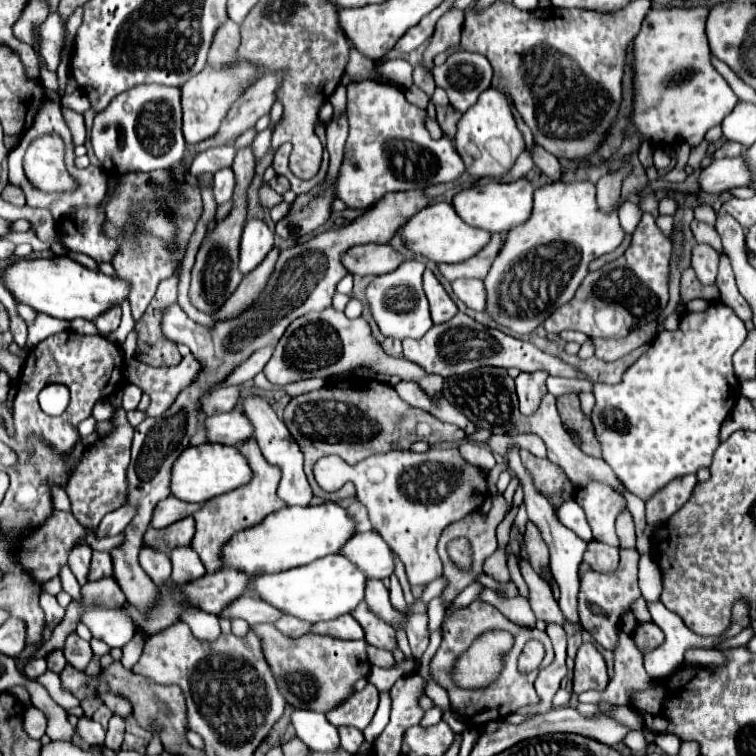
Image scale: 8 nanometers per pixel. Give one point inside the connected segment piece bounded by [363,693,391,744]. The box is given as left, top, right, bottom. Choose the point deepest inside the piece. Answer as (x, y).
(381, 717)

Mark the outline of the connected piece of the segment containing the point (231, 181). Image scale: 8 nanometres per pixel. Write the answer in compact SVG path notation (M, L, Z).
M222 168L214 174L214 198L218 204L224 204L232 198L232 190L236 186L234 172L230 168Z

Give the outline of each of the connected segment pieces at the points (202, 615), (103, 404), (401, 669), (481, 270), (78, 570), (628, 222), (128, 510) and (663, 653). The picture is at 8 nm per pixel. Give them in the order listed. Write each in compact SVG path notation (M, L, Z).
M186 608L180 614L180 620L184 620L196 638L200 640L214 640L220 634L220 624L218 624L218 616L216 614L208 614L200 608Z
M100 400L96 406L94 406L94 410L92 410L92 416L96 418L96 420L110 420L112 416L114 416L114 406L108 402L108 400Z
M406 660L404 664L396 664L394 668L378 668L378 666L372 666L372 672L368 676L368 680L380 690L380 692L388 692L392 688L392 684L404 676L404 672L412 672L414 670L414 660Z
M494 234L488 248L484 248L484 252L478 252L476 256L472 256L472 260L466 260L460 264L440 264L440 272L448 280L458 280L458 278L480 278L480 280L484 280L492 262L500 254L502 246L504 246L504 234Z
M84 542L84 544L78 544L78 546L72 550L72 556L68 558L68 566L70 566L70 570L74 572L74 576L76 576L76 580L78 580L80 584L86 584L86 582L88 582L90 556L92 556L92 548Z
M624 202L624 206L620 206L622 210L620 210L620 224L622 226L630 226L630 234L636 230L636 226L638 226L638 222L640 222L640 218L642 218L642 208L638 206L638 204L634 204L634 202Z
M124 504L124 506L120 506L120 508L114 510L112 514L104 516L104 520L100 522L100 526L96 528L96 536L102 538L102 536L120 534L120 532L132 522L132 518L136 516L136 512L138 512L138 506L134 506L134 504Z
M662 602L648 604L648 610L652 614L652 622L666 636L664 644L660 644L658 650L652 650L643 659L646 672L654 680L666 678L672 672L676 672L680 668L680 664L682 664L686 648L690 648L690 646L712 648L716 642L722 640L722 638L696 636L692 630L688 630L684 626L684 622L680 622L680 616L666 610L666 606Z

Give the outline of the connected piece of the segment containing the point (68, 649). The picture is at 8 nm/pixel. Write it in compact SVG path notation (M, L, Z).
M74 632L74 634L70 634L68 640L66 640L64 656L66 656L66 660L68 660L76 670L84 672L94 654L92 654L92 650L90 650L90 644L84 642L84 640L80 640L78 634Z

